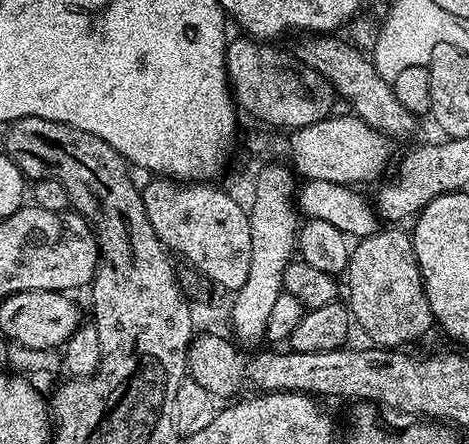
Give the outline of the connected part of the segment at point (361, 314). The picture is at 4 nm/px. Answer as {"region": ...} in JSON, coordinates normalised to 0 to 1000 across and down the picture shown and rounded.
{"region":[[[814,511],[804,525],[770,536],[748,559],[733,617],[733,651],[746,658],[742,694],[753,730],[763,732],[806,782],[874,782],[917,732],[928,730],[904,655],[883,538],[857,511]]]}

